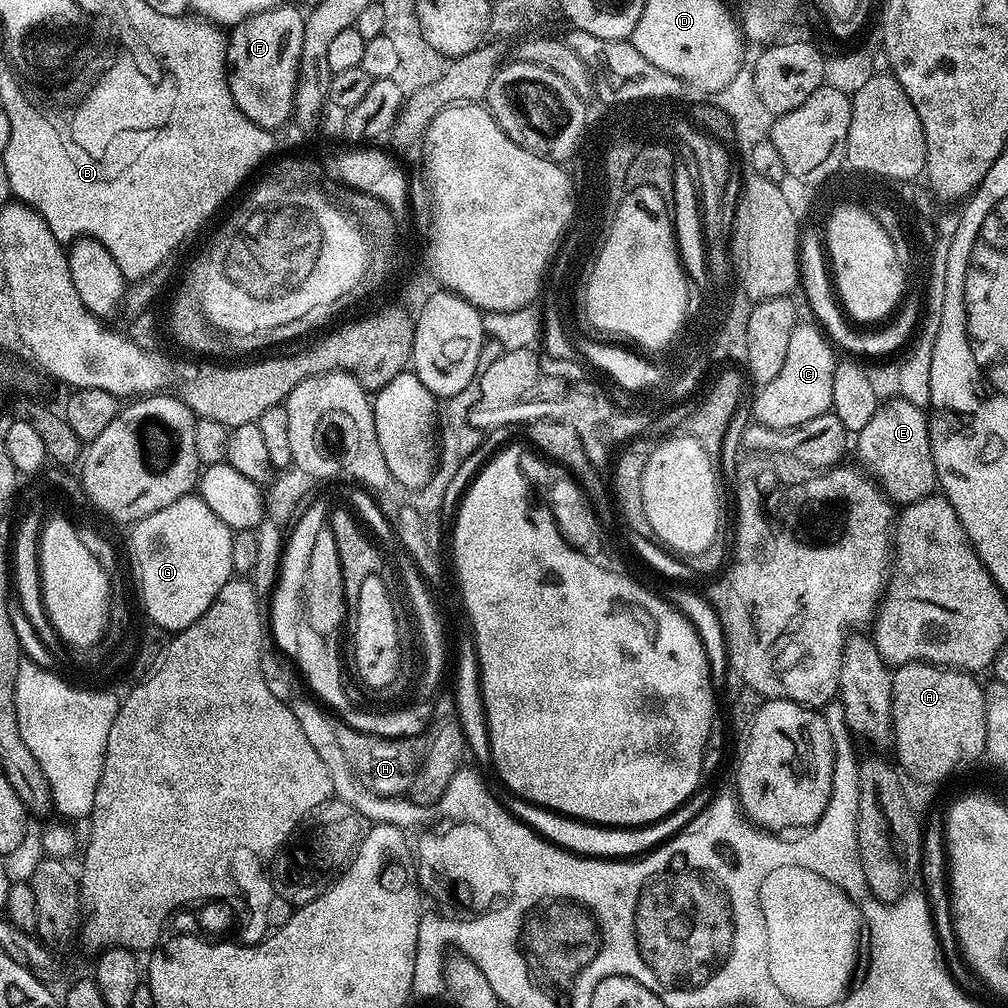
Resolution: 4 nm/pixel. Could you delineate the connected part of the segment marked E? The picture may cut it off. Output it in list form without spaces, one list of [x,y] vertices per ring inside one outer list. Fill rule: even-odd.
[[[899,398],[883,401],[874,418],[870,418],[855,437],[854,448],[860,451],[861,458],[872,467],[871,473],[897,505],[925,500],[937,491],[936,466],[925,409]]]

